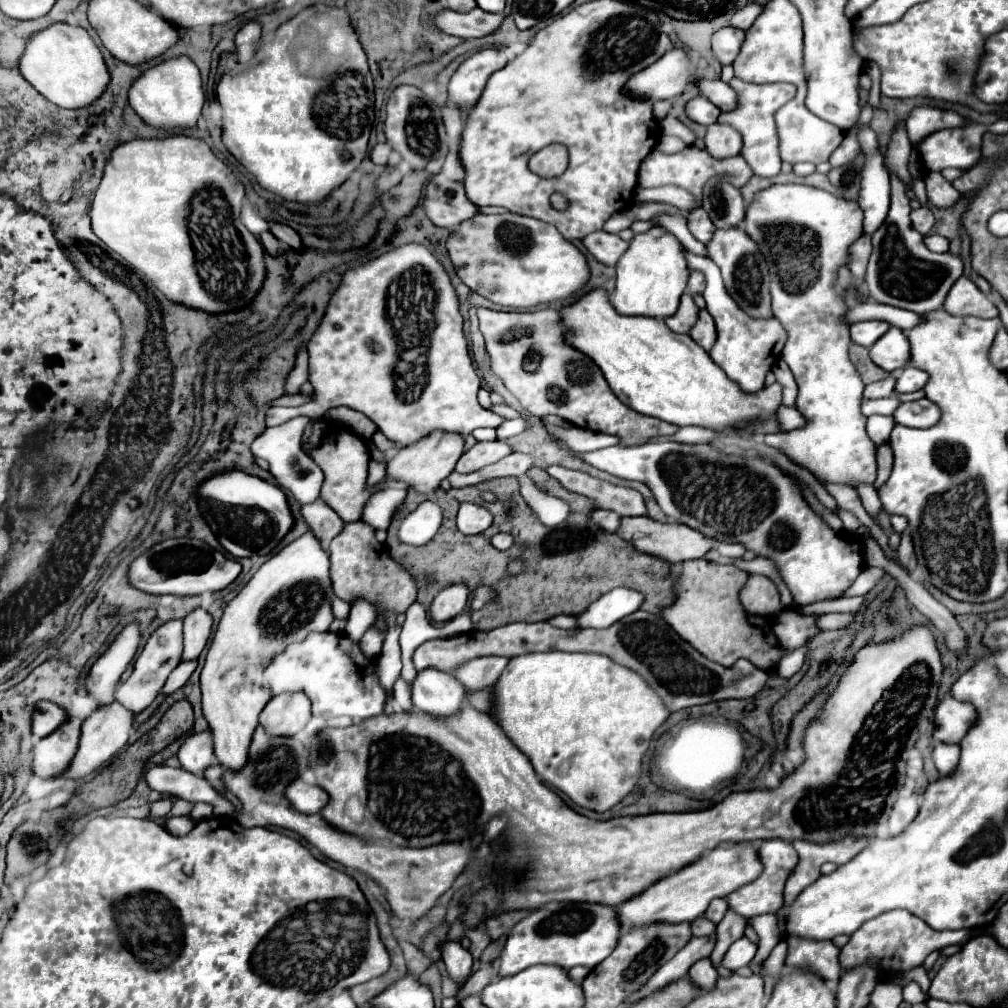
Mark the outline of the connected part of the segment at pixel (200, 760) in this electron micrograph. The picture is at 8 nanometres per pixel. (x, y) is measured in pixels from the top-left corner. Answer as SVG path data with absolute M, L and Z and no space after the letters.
M210 730L188 734L178 750L178 760L182 768L188 772L194 772L194 774L204 772L214 762Z

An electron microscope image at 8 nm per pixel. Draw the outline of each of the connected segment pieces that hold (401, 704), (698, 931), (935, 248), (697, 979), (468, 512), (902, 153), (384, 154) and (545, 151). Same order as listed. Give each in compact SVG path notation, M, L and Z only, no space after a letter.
M398 676L394 682L394 712L412 712L412 702L410 702L410 684Z
M696 918L690 926L692 926L692 934L694 934L694 936L714 934L714 930L716 930L716 924L712 924L708 918Z
M928 234L924 236L924 244L930 252L948 252L948 240L936 234Z
M708 958L698 960L692 968L690 968L690 982L698 984L700 990L710 992L710 988L714 988L714 982L718 982L718 972L716 968L710 964Z
M469 502L462 503L457 513L457 528L466 535L479 534L493 522L493 516L484 507Z
M898 126L884 156L886 156L886 168L894 170L907 185L912 184L913 180L912 174L908 172L908 158L910 158L910 154L912 154L912 144L908 140L906 128Z
M376 144L376 146L370 150L370 160L372 160L374 164L384 166L384 164L388 162L390 152L392 152L392 148L390 148L388 144Z
M552 144L542 148L530 158L530 170L540 178L558 178L566 172L568 150L562 144Z

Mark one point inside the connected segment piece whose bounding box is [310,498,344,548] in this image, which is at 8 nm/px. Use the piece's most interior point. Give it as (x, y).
(329, 525)

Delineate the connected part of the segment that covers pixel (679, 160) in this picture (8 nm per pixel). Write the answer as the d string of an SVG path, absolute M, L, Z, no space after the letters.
M686 146L682 152L676 152L676 154L664 154L660 150L652 150L642 166L640 166L640 172L638 172L638 186L640 188L656 188L656 186L666 186L666 184L674 184L674 186L680 186L688 192L692 192L698 200L698 206L702 202L702 186L708 178L716 176L716 174L726 174L730 176L730 182L738 188L742 188L752 176L754 172L750 170L748 162L744 162L742 154L734 156L734 158L726 158L726 160L716 160L716 158L710 158L710 154L706 154L706 150L698 148L698 146Z

